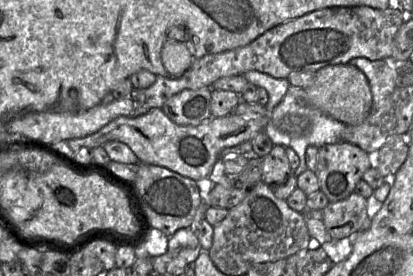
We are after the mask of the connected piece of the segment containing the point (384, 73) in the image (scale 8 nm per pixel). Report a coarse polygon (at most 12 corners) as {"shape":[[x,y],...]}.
{"shape":[[363,57],[348,64],[366,76],[377,110],[396,88],[390,60]]}

